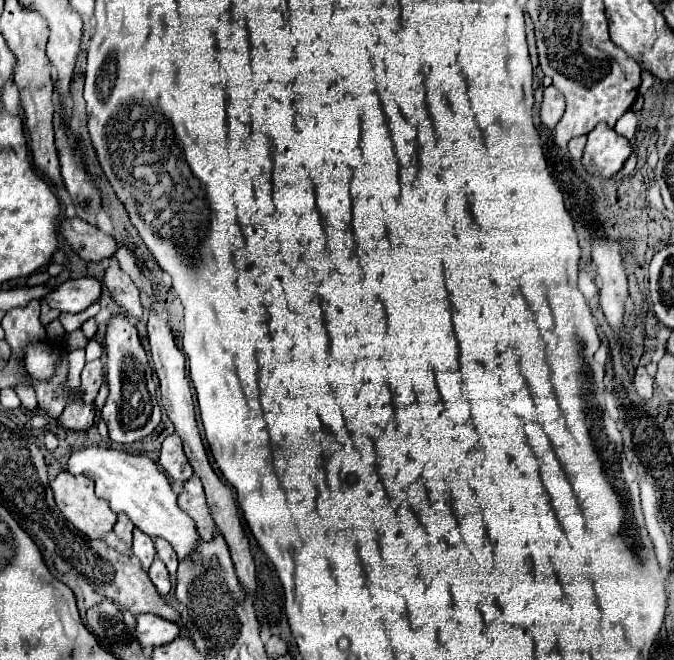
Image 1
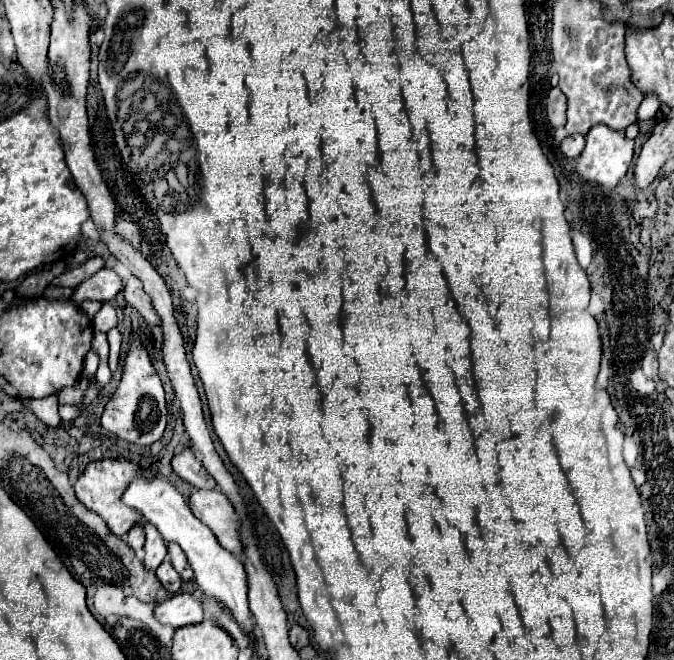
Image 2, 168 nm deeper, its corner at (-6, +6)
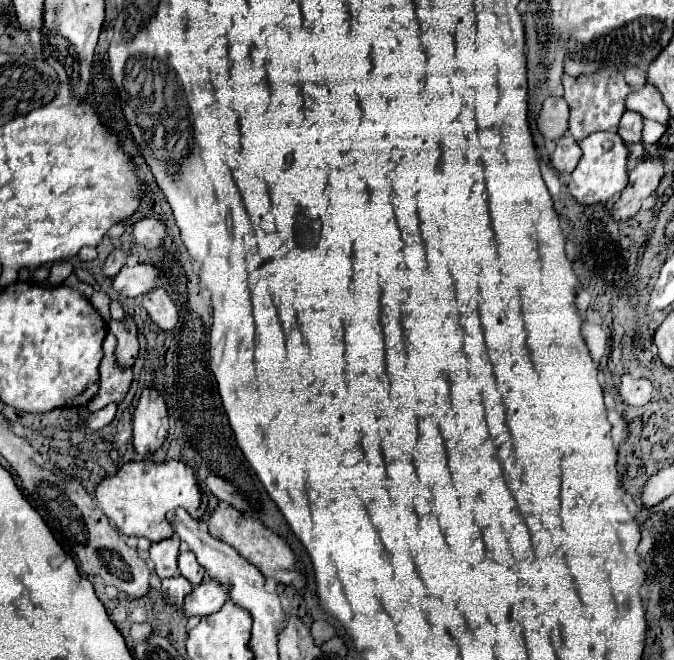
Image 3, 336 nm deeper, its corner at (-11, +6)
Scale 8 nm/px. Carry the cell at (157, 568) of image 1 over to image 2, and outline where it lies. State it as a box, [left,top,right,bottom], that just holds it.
[155,559,181,593]

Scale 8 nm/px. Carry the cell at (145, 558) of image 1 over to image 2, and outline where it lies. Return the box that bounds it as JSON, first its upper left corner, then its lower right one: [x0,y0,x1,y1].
[143,523,167,569]

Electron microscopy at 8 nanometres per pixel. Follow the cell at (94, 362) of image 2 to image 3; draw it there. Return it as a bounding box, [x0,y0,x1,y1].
[88,333,132,411]

